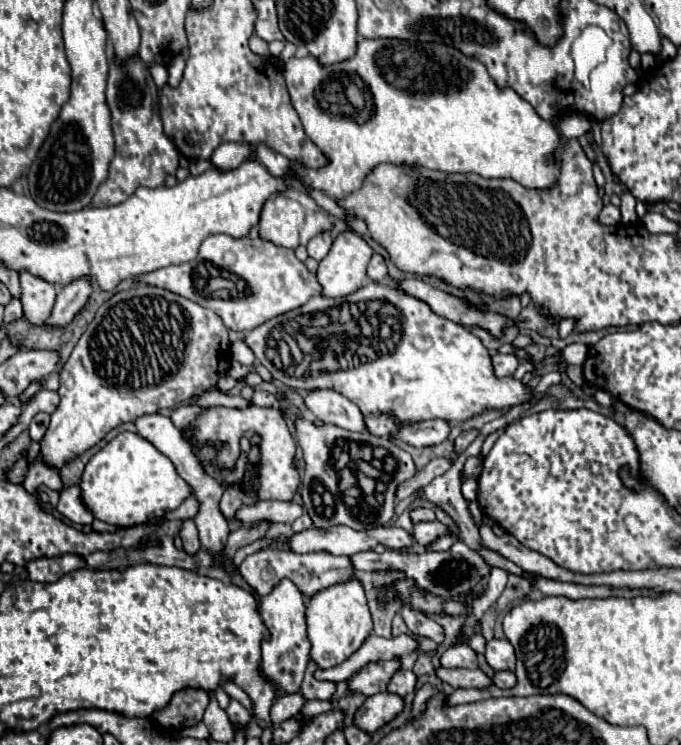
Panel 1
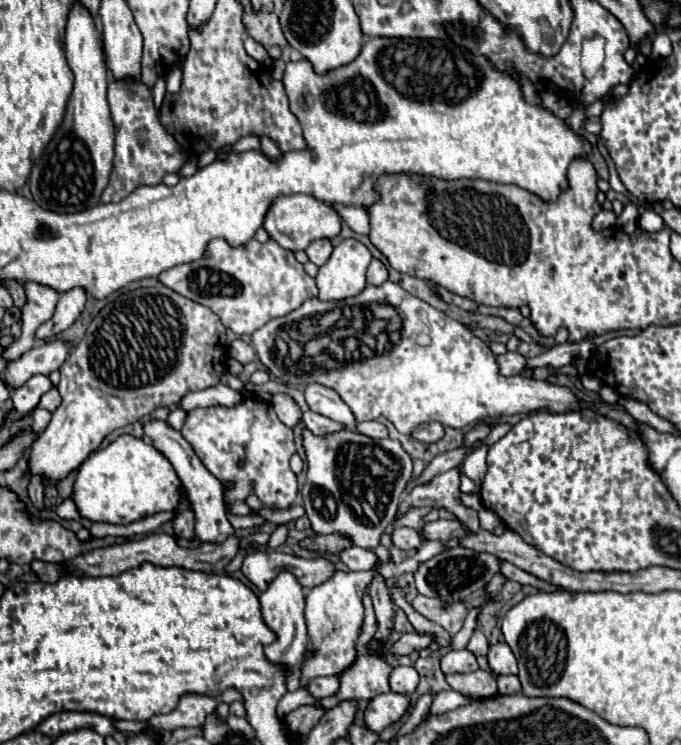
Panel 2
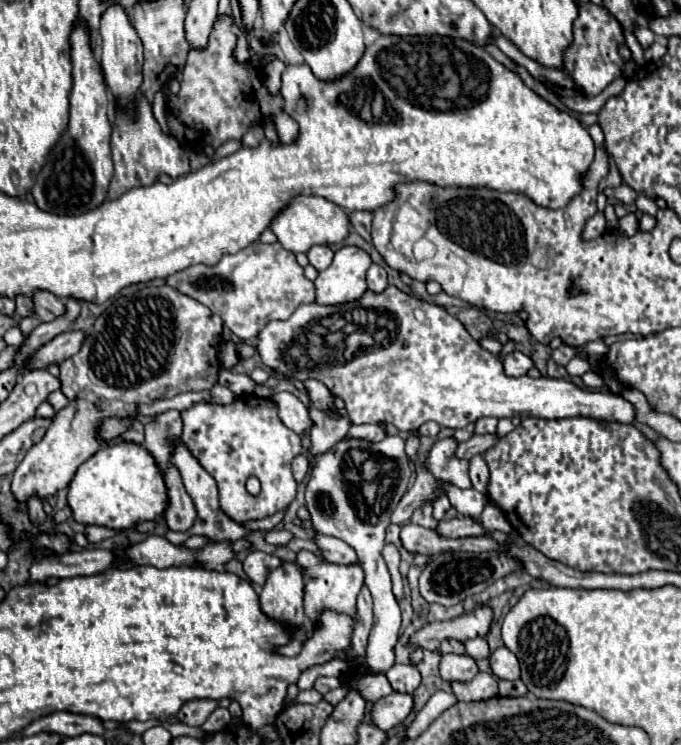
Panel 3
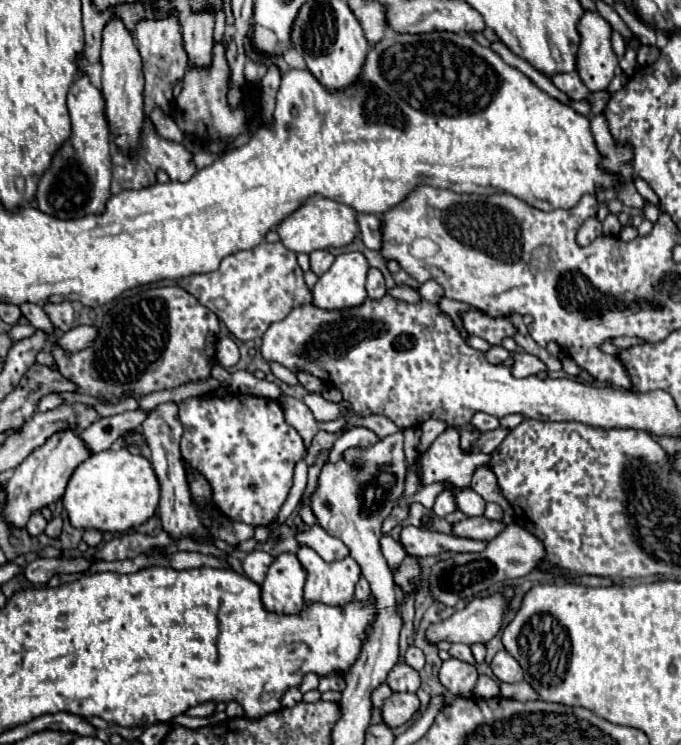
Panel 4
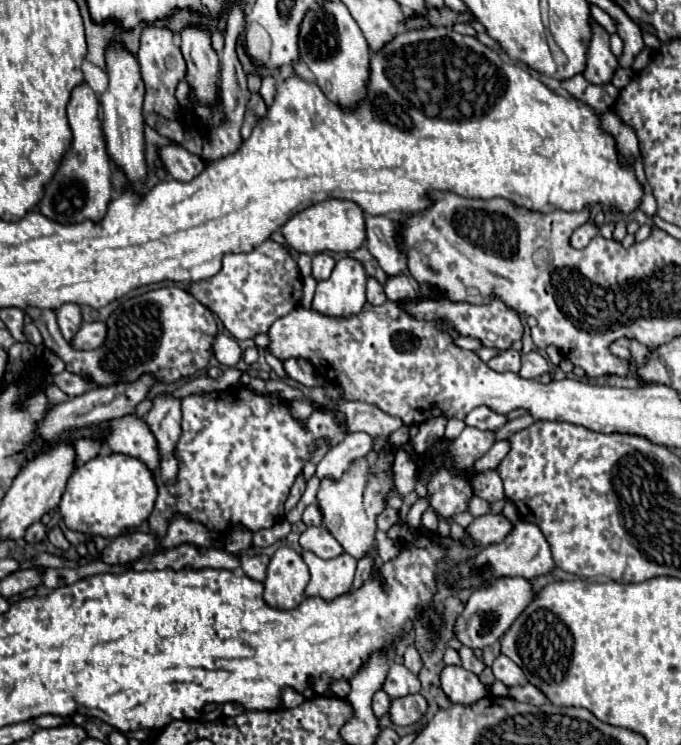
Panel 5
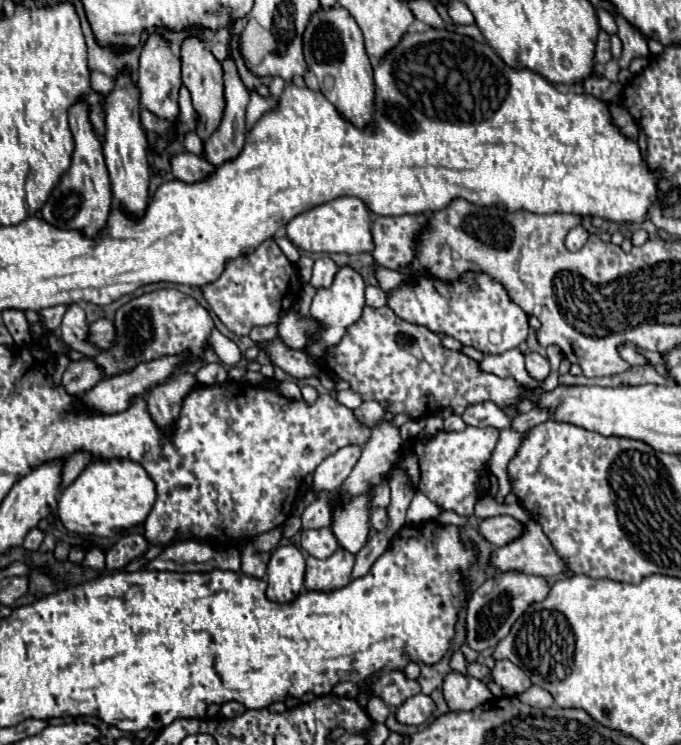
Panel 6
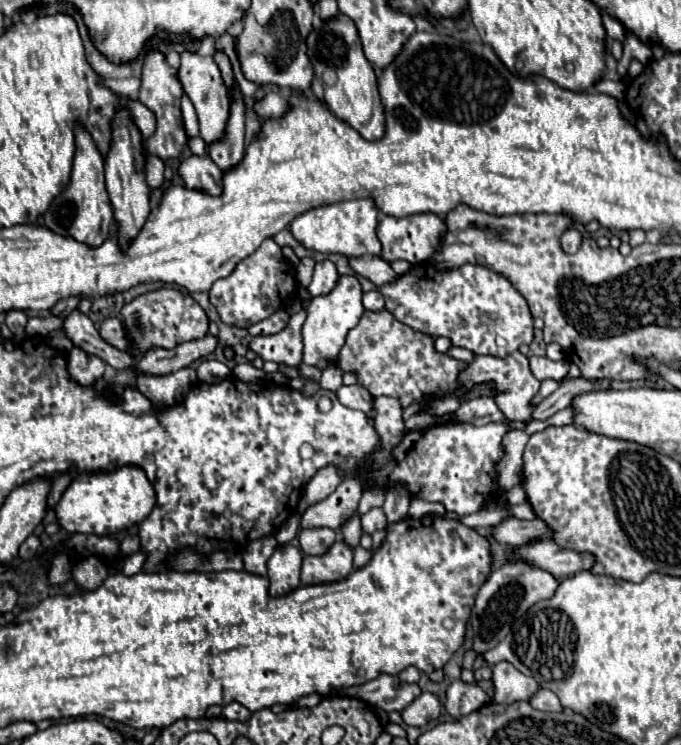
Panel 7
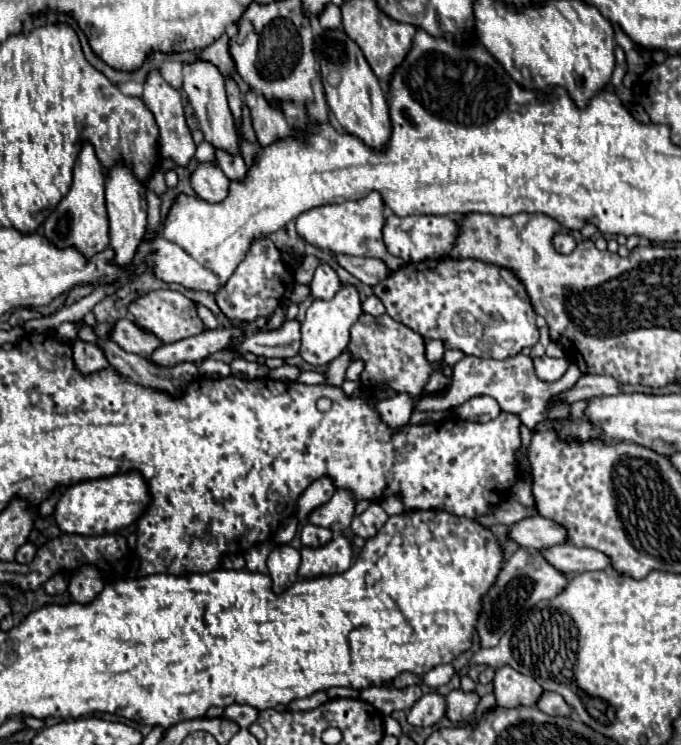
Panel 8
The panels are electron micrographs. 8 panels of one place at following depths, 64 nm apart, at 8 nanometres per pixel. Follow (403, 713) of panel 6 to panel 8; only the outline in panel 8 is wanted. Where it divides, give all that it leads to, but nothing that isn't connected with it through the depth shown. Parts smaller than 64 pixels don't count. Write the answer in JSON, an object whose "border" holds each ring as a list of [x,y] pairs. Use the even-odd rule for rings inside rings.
{"border":[[[438,692],[424,694],[408,712],[408,722],[412,726],[434,726],[446,714],[446,698]]]}

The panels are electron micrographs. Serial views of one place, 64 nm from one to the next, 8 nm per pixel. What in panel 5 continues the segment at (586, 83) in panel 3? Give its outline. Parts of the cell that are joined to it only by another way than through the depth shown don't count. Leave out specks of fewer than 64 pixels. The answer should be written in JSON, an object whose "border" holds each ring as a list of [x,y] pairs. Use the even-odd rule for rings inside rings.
{"border":[[[594,24],[592,26],[592,44],[588,50],[588,60],[586,60],[586,70],[584,70],[586,80],[594,82],[594,84],[610,82],[614,76],[616,64],[618,64],[618,60],[610,52],[610,34],[602,26]]]}

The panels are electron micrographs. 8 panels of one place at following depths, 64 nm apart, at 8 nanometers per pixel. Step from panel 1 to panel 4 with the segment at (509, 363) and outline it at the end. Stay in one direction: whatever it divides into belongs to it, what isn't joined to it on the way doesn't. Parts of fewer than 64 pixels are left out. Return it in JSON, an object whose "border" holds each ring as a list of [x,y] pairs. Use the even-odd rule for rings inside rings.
{"border":[[[516,352],[514,354],[514,366],[512,366],[512,374],[516,378],[528,378],[528,376],[536,376],[538,372],[546,370],[546,364],[534,356],[534,354],[528,354],[528,352]]]}

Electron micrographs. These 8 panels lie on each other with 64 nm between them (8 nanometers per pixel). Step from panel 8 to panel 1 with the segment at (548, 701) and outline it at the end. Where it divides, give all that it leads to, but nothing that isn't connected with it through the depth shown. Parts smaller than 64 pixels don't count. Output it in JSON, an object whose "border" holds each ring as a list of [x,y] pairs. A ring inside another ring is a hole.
{"border":[[[496,672],[492,680],[494,680],[494,684],[496,684],[498,688],[502,688],[502,690],[508,690],[508,688],[516,686],[516,674],[514,674],[514,672]]]}

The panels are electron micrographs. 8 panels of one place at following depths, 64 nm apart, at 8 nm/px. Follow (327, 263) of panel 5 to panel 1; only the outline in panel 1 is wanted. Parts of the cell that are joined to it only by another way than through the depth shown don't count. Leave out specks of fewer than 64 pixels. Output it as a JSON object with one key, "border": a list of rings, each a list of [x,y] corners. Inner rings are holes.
{"border":[[[324,232],[324,234],[316,236],[316,238],[312,238],[306,248],[308,248],[308,256],[314,258],[316,262],[320,262],[320,260],[326,258],[326,254],[332,248],[332,236],[328,232]]]}

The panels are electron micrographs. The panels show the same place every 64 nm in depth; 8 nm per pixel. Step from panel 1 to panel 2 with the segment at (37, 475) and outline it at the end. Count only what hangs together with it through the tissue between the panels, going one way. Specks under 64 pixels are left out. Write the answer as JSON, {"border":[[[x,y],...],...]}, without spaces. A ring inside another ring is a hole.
{"border":[[[34,476],[28,484],[28,496],[30,496],[30,502],[32,506],[36,506],[36,510],[44,510],[44,488],[42,488],[42,482],[38,476]]]}

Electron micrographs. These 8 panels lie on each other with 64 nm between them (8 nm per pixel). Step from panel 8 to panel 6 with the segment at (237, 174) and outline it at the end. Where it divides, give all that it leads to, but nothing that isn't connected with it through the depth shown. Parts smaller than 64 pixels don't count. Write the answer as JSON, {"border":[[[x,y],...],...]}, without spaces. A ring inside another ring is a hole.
{"border":[[[232,58],[224,64],[224,98],[226,110],[220,122],[220,128],[204,142],[204,158],[214,166],[222,166],[228,160],[234,160],[242,148],[246,138],[246,106],[250,92],[244,88]]]}

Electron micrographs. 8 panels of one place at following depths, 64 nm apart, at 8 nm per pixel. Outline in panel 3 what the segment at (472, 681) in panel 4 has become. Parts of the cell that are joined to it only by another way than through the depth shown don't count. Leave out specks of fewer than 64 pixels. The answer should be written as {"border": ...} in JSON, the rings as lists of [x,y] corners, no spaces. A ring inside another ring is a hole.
{"border":[[[444,654],[440,662],[440,676],[444,682],[470,682],[478,674],[478,666],[470,656]]]}

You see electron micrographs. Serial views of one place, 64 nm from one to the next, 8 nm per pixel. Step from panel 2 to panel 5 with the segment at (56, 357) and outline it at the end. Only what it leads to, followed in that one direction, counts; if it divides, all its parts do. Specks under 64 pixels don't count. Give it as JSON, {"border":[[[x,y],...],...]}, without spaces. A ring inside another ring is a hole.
{"border":[[[90,322],[82,324],[80,332],[76,334],[76,340],[72,340],[72,348],[76,350],[96,350],[104,344],[108,334],[108,328],[104,322]]]}

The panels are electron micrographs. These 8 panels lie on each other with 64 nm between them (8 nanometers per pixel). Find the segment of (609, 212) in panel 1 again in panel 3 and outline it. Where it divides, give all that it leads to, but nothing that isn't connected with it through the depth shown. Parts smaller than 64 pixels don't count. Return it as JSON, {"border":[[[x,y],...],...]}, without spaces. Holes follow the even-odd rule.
{"border":[[[602,214],[592,216],[592,218],[586,222],[586,226],[584,226],[582,238],[584,238],[584,240],[594,240],[594,238],[598,238],[598,236],[604,232],[604,226],[606,226],[606,220],[604,220]]]}

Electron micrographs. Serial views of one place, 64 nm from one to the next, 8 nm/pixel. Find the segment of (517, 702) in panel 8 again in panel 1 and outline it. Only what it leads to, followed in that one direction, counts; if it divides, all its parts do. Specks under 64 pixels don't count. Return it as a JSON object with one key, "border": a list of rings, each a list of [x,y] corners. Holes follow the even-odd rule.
{"border":[[[490,640],[486,644],[486,662],[494,672],[514,672],[516,656],[512,644],[508,644],[508,640]]]}

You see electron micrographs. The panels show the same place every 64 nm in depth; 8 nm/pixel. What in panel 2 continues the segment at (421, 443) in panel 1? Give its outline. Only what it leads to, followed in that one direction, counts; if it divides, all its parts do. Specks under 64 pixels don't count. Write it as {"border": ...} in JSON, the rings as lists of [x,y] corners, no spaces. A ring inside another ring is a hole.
{"border":[[[428,422],[428,424],[422,424],[420,428],[416,428],[412,432],[412,436],[420,442],[436,442],[444,436],[444,426],[436,424],[436,422]]]}

